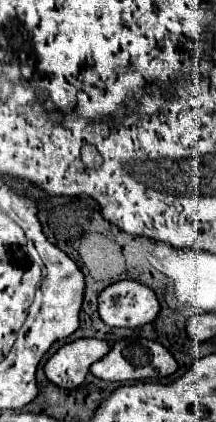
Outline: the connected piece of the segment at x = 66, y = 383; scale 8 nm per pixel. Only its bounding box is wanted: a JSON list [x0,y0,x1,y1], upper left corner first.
[43,339,109,389]

